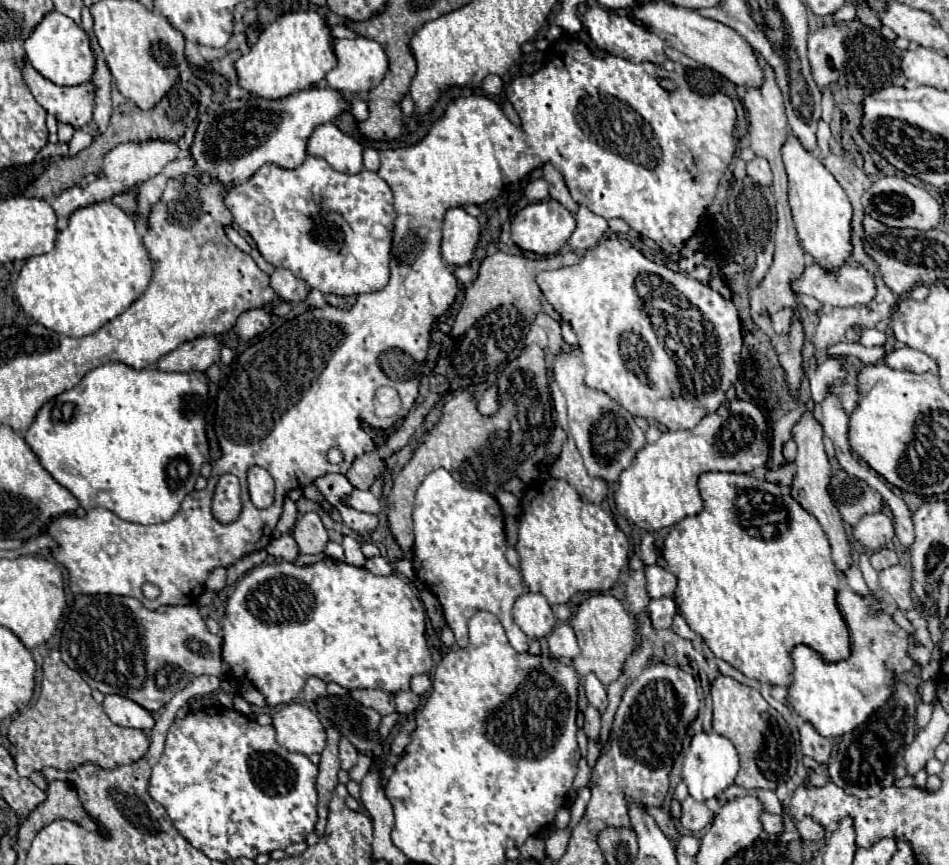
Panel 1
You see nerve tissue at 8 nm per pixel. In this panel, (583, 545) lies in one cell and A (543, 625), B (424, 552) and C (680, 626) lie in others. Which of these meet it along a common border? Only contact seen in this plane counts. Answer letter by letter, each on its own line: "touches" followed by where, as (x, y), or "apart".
A: touches (541, 595)
B: touches (522, 579)
C: apart

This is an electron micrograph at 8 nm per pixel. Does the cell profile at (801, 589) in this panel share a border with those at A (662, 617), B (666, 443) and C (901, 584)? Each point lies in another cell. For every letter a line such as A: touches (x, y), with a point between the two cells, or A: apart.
A: touches (675, 604)
B: touches (701, 496)
C: apart

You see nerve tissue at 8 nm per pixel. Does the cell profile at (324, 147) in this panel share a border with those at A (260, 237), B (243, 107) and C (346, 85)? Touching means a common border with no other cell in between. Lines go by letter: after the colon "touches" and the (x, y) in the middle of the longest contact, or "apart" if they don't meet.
A: touches (333, 167)
B: touches (313, 131)
C: apart

